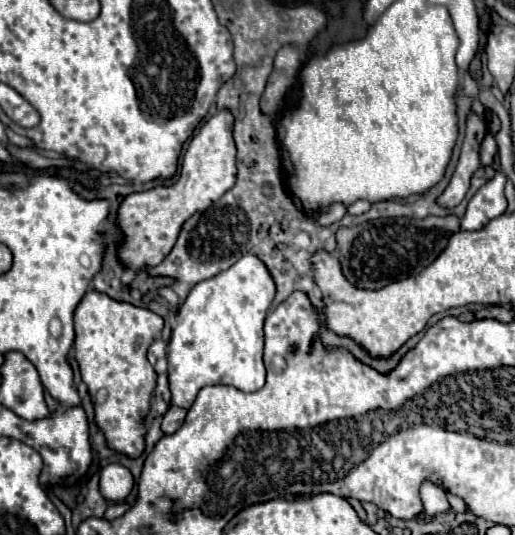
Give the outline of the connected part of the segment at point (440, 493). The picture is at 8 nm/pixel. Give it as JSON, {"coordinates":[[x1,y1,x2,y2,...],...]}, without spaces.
{"coordinates":[[429,481,421,485,421,499,423,499,427,515,441,515,441,513,451,511,451,505,447,501,445,491]]}

